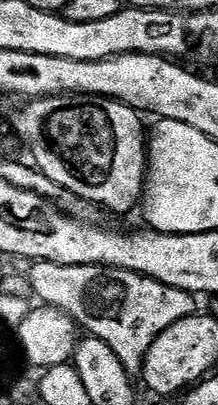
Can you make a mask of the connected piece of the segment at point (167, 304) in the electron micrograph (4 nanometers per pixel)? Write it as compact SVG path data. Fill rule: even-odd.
M33 262L26 274L32 294L45 307L57 307L62 313L72 318L81 332L87 333L91 338L106 341L110 349L114 349L118 361L130 373L140 373L144 369L144 358L154 345L154 341L170 325L182 321L186 317L197 314L197 296L182 289L174 289L170 285L162 285L145 275L139 275L133 271L123 271L113 267L99 267L99 265L58 265L57 263Z

